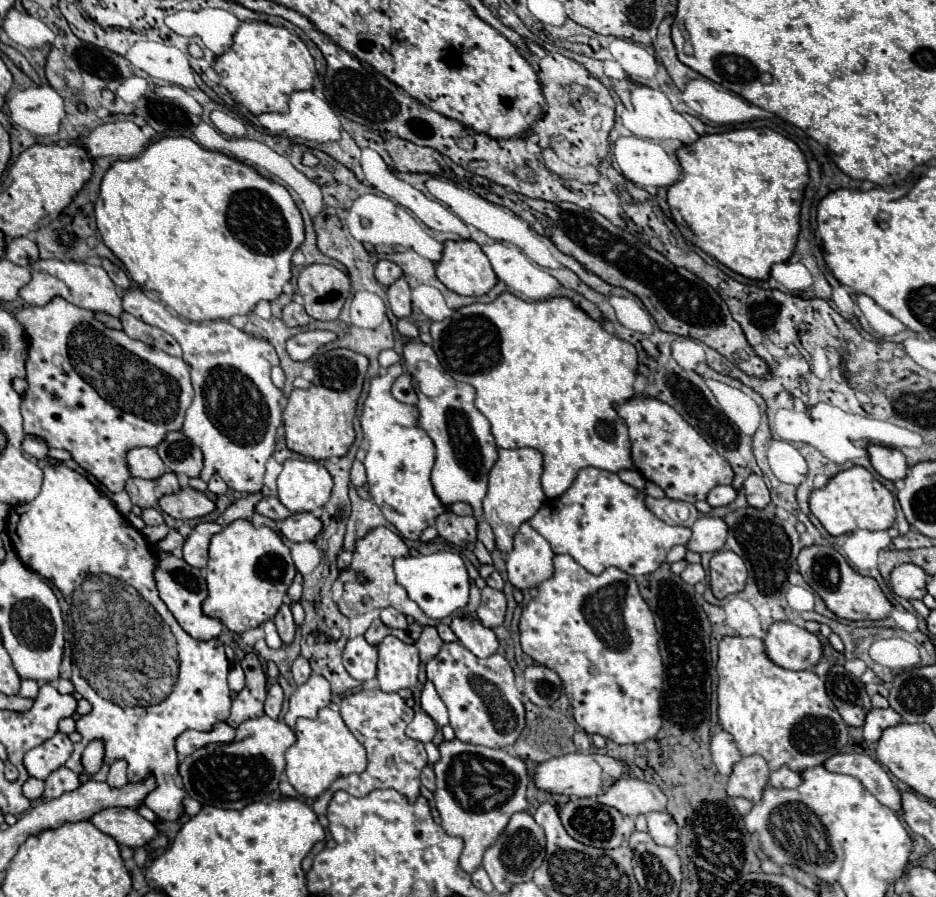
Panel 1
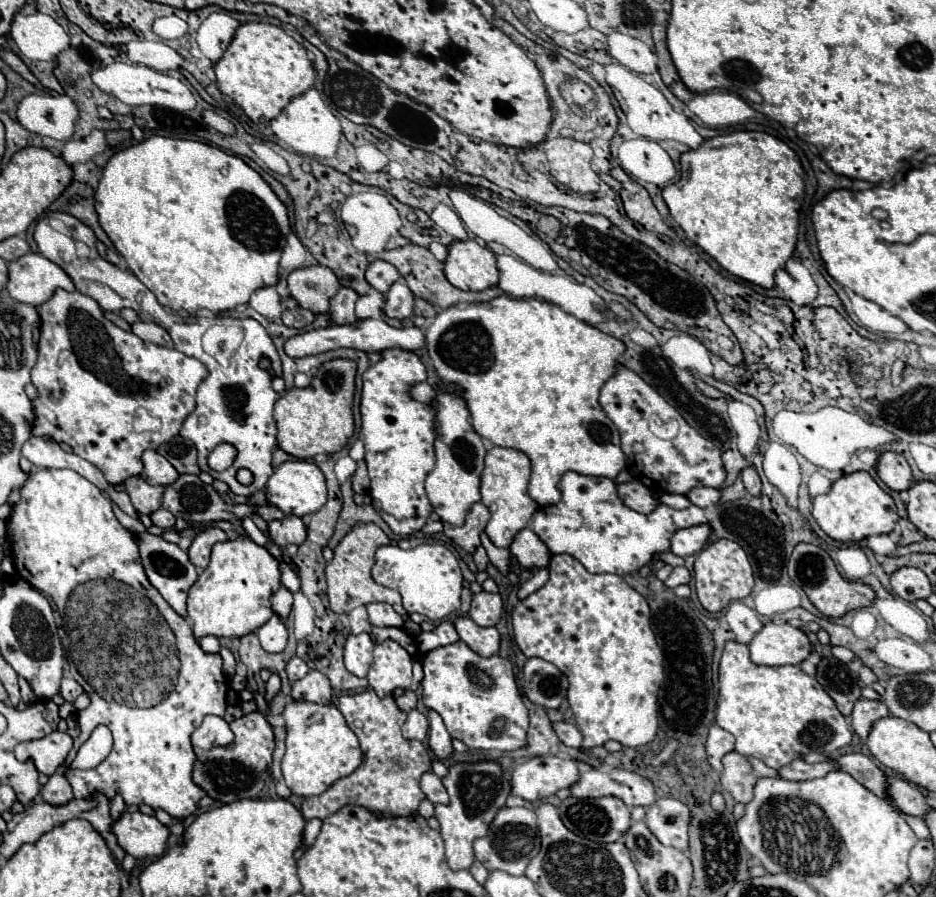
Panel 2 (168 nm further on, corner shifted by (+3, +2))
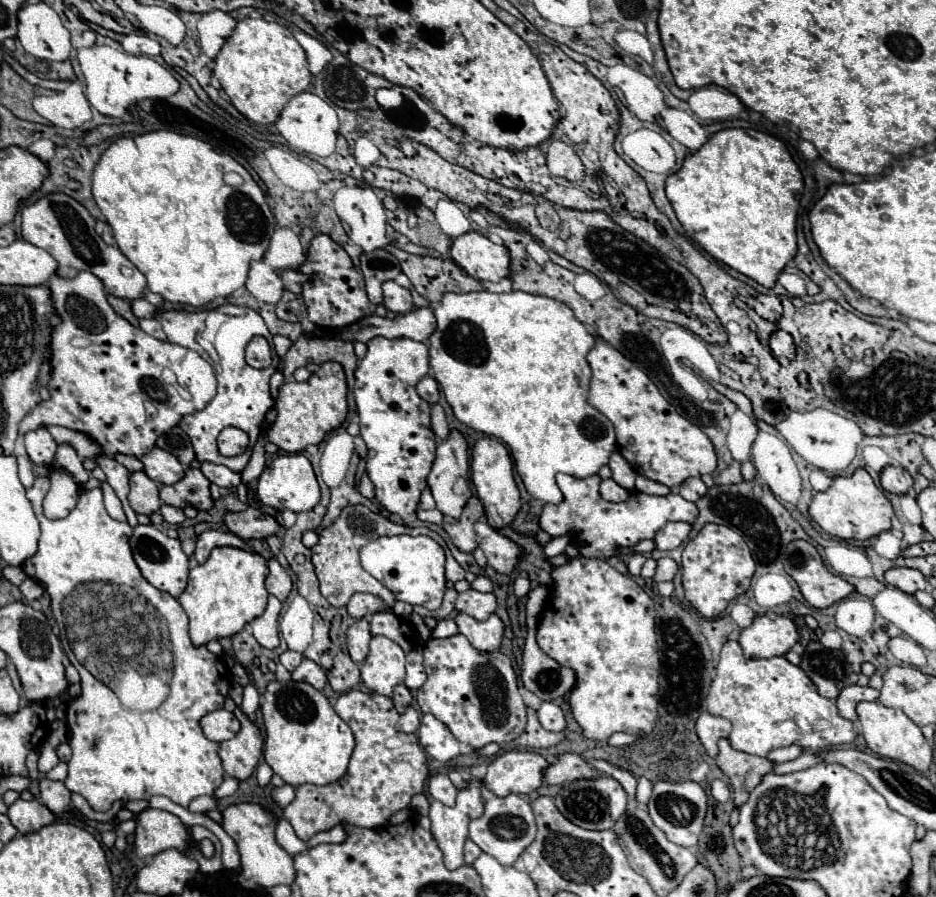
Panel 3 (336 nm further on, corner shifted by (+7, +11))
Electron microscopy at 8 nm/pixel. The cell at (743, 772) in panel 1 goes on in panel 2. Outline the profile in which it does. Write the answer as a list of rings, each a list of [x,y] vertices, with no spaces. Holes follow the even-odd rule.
[[[729,752],[723,758],[721,786],[735,798],[735,802],[751,802],[755,782],[765,776],[777,776],[777,770],[765,766],[759,758],[749,758],[737,752]]]

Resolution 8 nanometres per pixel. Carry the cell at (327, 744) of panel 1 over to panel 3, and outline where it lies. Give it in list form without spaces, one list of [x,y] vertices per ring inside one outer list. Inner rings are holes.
[[[271,681],[261,697],[261,713],[265,723],[267,765],[289,785],[329,785],[339,781],[355,747],[349,725],[335,713],[327,697],[303,681]]]

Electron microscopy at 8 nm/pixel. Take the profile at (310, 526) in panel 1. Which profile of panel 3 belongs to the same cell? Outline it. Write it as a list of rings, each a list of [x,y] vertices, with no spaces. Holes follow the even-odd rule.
[[[253,507],[239,513],[225,513],[223,523],[231,533],[235,533],[241,539],[265,539],[269,535],[275,535],[279,529],[273,517],[263,515],[259,509]]]

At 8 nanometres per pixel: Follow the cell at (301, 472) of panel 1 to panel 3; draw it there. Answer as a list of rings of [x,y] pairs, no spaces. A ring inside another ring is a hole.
[[[293,453],[293,455],[279,455],[271,461],[269,467],[265,467],[265,471],[259,475],[259,485],[257,485],[257,495],[259,499],[277,509],[277,511],[309,511],[319,503],[319,483],[315,479],[313,467],[309,463],[309,459],[303,453]]]

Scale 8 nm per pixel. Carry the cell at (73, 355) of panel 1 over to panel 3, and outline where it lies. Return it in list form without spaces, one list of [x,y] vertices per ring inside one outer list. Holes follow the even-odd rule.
[[[81,271],[73,279],[53,275],[49,277],[49,289],[53,307],[61,317],[61,323],[51,333],[53,375],[47,385],[51,399],[41,401],[23,417],[19,423],[21,435],[43,425],[59,425],[95,439],[105,457],[117,453],[143,457],[155,447],[159,435],[175,427],[181,417],[205,409],[213,393],[217,393],[213,367],[201,355],[181,345],[159,341],[117,315],[107,303],[101,279],[93,273]],[[81,335],[91,339],[91,347],[79,349],[71,345],[71,339]],[[165,367],[177,375],[177,387],[161,379]],[[145,401],[157,409],[153,419],[147,419]]]

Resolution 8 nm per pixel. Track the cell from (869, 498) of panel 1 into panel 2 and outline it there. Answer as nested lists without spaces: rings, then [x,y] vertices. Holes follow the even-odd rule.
[[[853,472],[835,480],[827,494],[813,498],[811,514],[827,536],[841,542],[859,542],[873,534],[889,534],[897,522],[893,498],[871,478],[869,472]]]

